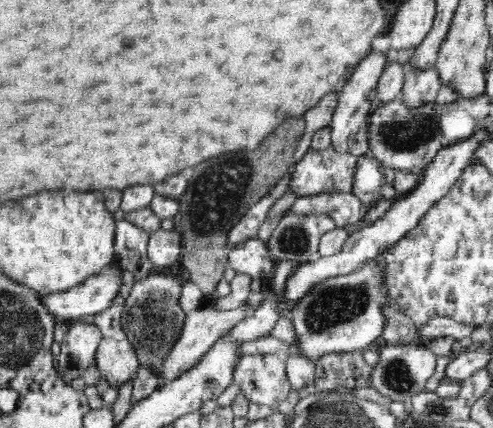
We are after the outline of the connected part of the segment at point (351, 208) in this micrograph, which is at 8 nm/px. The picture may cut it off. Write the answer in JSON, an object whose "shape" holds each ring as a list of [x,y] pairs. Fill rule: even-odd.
{"shape":[[[333,191],[315,196],[299,197],[288,212],[300,214],[317,213],[330,216],[338,228],[356,224],[368,210],[366,205],[353,193]]]}

